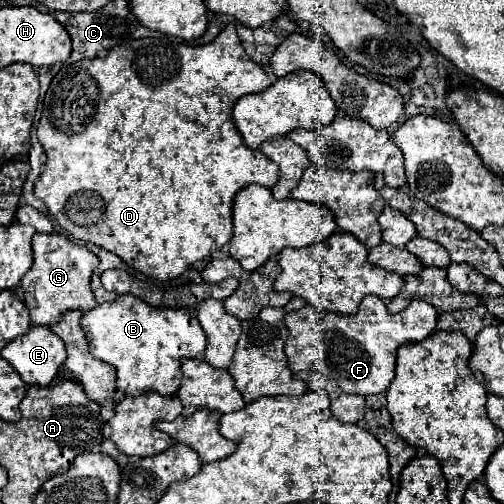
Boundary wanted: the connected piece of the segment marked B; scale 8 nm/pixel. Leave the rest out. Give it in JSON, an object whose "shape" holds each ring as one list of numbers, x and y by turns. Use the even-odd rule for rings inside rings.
{"shape":[[120,295,112,303,96,305,82,315,80,323,90,353,116,369,116,389,126,395,142,395,144,391,174,395,182,381,182,357,200,357,206,347,206,335,196,317,196,309,160,309,132,295]]}

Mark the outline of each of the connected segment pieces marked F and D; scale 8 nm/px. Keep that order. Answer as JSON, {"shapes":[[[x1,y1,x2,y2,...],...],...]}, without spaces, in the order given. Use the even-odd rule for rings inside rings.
{"shapes":[[[368,295,362,299,358,313,354,315,336,315,312,305,306,305,298,311,292,311,286,315,286,327,288,327,288,339,286,339,286,357,288,367,292,373,296,371,318,371,334,381,338,381,340,389,344,393,358,393,358,395,376,395,388,389,392,377,394,377,394,357,396,349,408,341,422,341,436,329,438,311,424,301,414,299,404,311,392,315,388,313,384,301,376,295]],[[228,23,220,35,206,43,206,45,186,45,170,39,136,39,128,41,124,45,112,47,106,57,96,59,84,59,80,63,72,63,62,67,56,77,52,79,42,107,42,117,38,123,38,141,42,143,48,161,44,163,44,171,34,187,34,197,40,199,54,221,74,239,94,243,98,247,104,247,110,253,116,253,122,261,126,261,130,267,138,269,144,275,156,277,156,279,174,279,182,275,186,269,190,269,192,263,208,257,212,251,226,245,232,237,232,197,246,185,264,185,272,187,278,181,278,167,274,161,270,161,260,151,254,151,244,145,238,129,232,123,232,107,234,103,250,93,260,93,270,87,270,79,264,73,264,69,254,63,246,51,240,45,240,39,236,35,236,27]]]}

